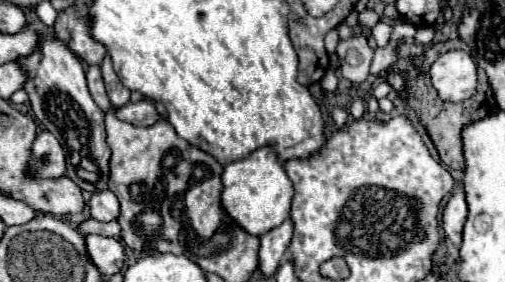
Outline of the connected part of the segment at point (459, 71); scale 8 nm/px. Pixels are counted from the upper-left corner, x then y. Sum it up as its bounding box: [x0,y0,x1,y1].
[429,50,477,102]

